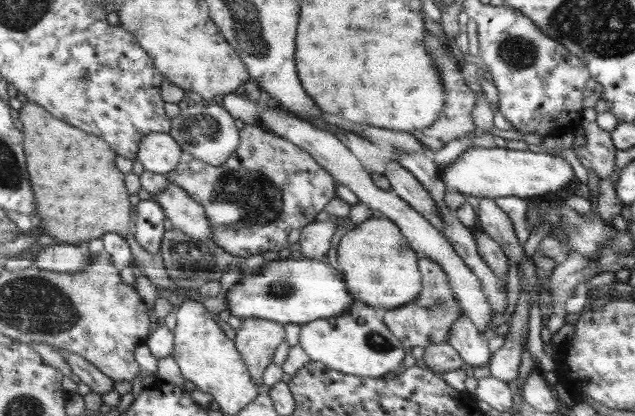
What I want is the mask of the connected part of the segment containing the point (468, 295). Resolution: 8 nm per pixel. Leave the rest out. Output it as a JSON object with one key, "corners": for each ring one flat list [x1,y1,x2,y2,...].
{"corners":[[231,92,218,99,222,106,229,112,233,119,241,119,245,125,265,126,270,129,274,135,283,136,283,139,291,140,291,143,302,147,303,151,310,152,315,160,345,187,348,187,358,197,358,201,365,203,372,210,381,211,382,215,394,220,401,228,401,232,410,242,410,246,415,251,419,251,422,257,433,259,443,268,443,271,449,276,449,284,457,297,459,305,465,316,478,328,478,331,487,337,493,336,494,331,489,332,494,311,491,303,488,302,487,295,480,279,471,271,470,267,464,262,464,259,454,250,450,241,443,235,436,223,431,223,425,219,418,211,415,211,403,198,399,197,391,189,385,191,374,183,373,175,369,173,359,158,334,135,324,127,315,127,307,120,295,115,288,115,286,111,278,108,272,108,249,100,248,96]]}

